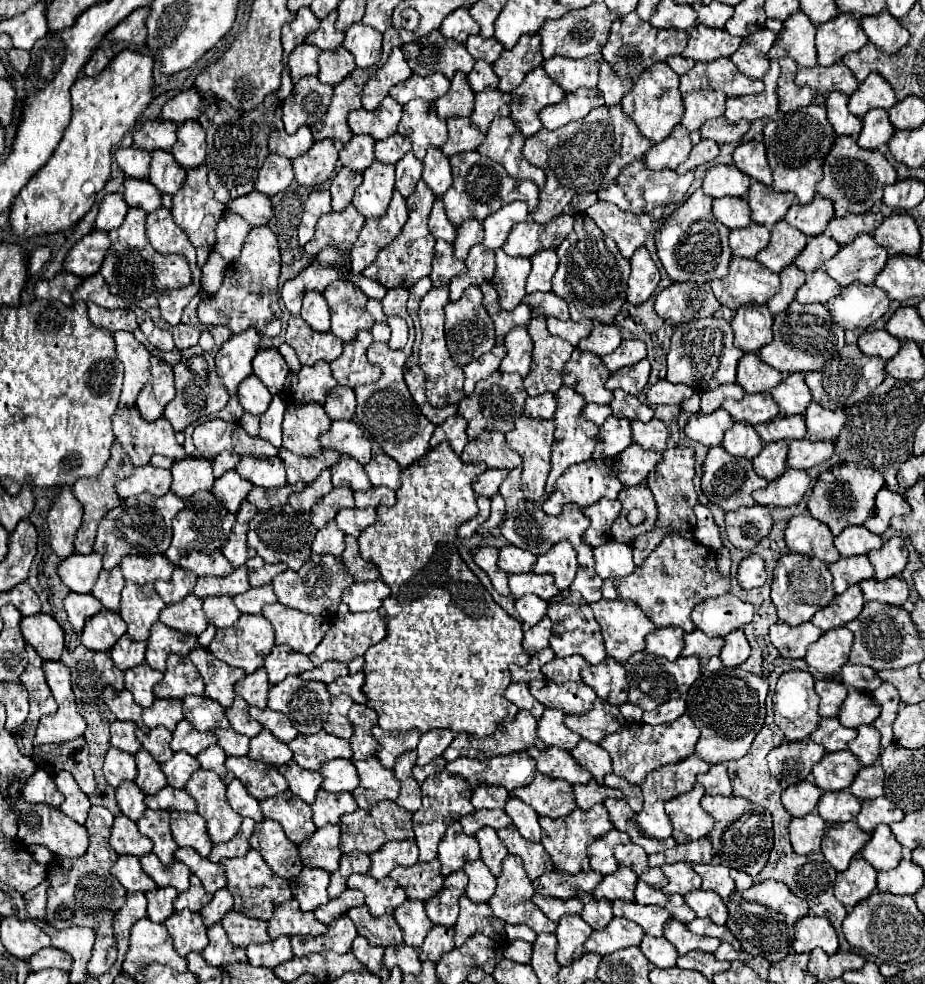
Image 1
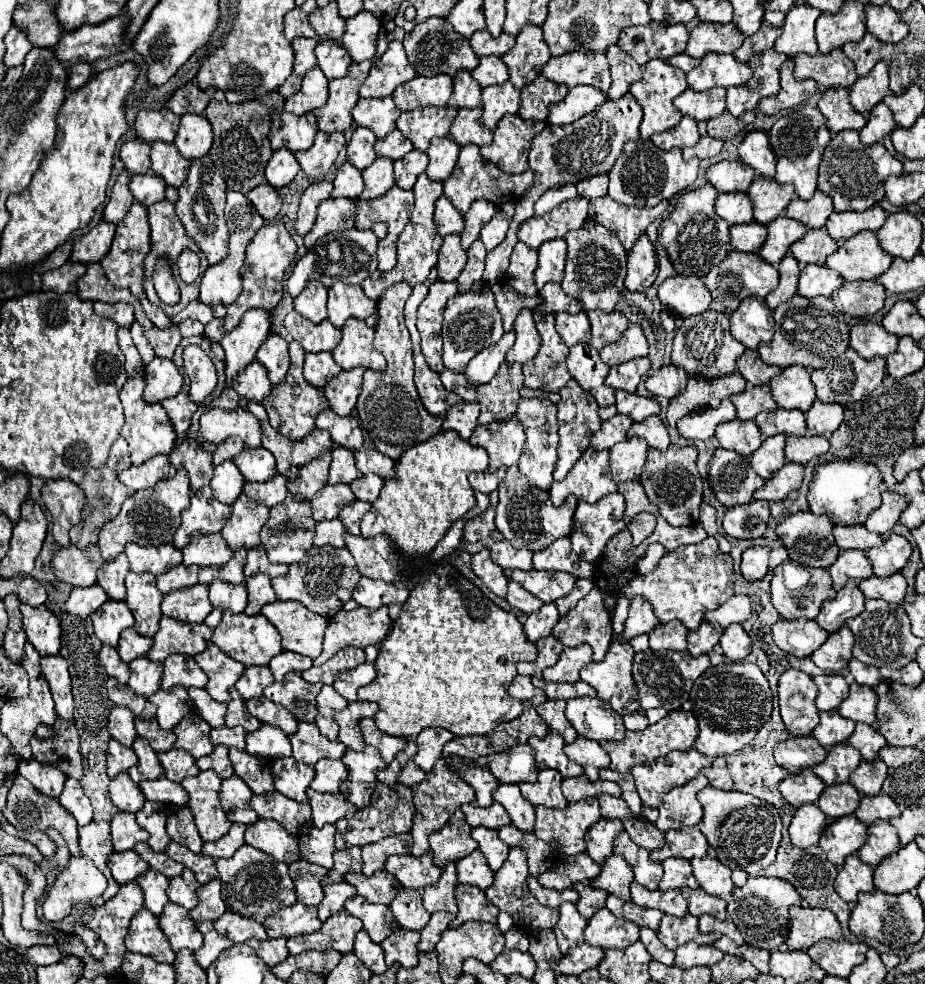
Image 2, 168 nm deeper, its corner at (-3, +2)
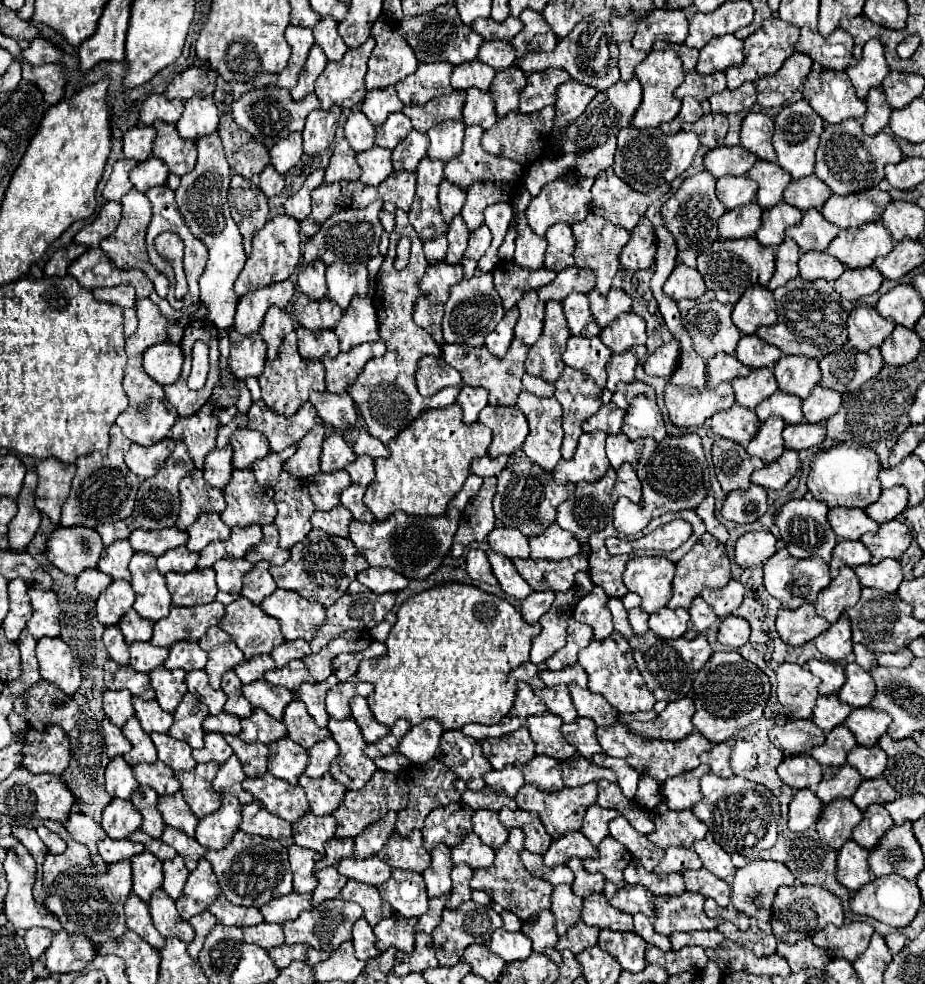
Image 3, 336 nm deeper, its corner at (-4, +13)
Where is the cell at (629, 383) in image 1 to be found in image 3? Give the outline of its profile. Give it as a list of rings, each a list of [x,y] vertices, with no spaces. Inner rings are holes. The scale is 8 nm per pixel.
[[[626,350],[622,354],[612,354],[610,362],[606,364],[606,374],[608,374],[608,380],[606,380],[606,388],[610,392],[616,390],[616,384],[618,382],[634,382],[634,368],[638,366],[642,358],[636,354],[636,350]]]

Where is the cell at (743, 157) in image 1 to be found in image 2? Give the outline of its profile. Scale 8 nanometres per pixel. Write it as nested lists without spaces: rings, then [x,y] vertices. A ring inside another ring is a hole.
[[[749,131],[739,145],[739,159],[751,169],[755,169],[759,175],[767,179],[775,177],[775,153],[771,151],[767,133]]]

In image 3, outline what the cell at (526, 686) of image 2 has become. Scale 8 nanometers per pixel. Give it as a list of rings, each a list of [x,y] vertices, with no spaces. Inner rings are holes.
[[[526,662],[526,664],[520,664],[510,676],[512,676],[514,680],[522,680],[522,682],[530,684],[532,688],[544,688],[544,684],[542,684],[540,678],[538,678],[538,672],[540,672],[540,666],[536,666],[536,664],[532,664],[532,662]]]

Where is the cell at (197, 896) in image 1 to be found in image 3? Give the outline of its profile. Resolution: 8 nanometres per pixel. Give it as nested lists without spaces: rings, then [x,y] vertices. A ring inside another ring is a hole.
[[[176,856],[174,860],[162,862],[162,872],[164,872],[164,884],[162,884],[162,890],[164,890],[170,898],[178,900],[180,894],[182,894],[186,876],[188,876],[188,870],[186,870],[182,858]]]

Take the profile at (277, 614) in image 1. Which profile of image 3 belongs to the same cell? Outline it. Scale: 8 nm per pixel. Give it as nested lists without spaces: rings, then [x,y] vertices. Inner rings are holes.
[[[282,588],[274,590],[268,598],[264,598],[260,606],[268,616],[280,622],[286,640],[306,638],[310,642],[310,638],[314,636],[314,628],[326,622],[322,604],[302,598],[298,592]]]

